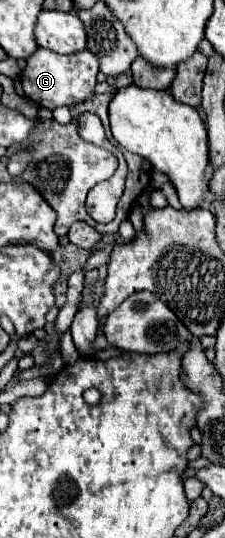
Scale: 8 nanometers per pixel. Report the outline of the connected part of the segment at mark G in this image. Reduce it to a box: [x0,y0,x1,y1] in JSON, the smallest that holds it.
[21,48,99,110]

